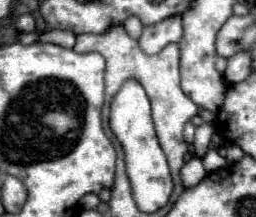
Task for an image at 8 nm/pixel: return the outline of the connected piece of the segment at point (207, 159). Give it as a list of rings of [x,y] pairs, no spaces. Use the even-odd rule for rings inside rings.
[[[217,148],[209,150],[201,160],[203,160],[203,166],[207,172],[215,172],[215,170],[221,170],[223,166],[227,166],[227,160],[217,154]]]

